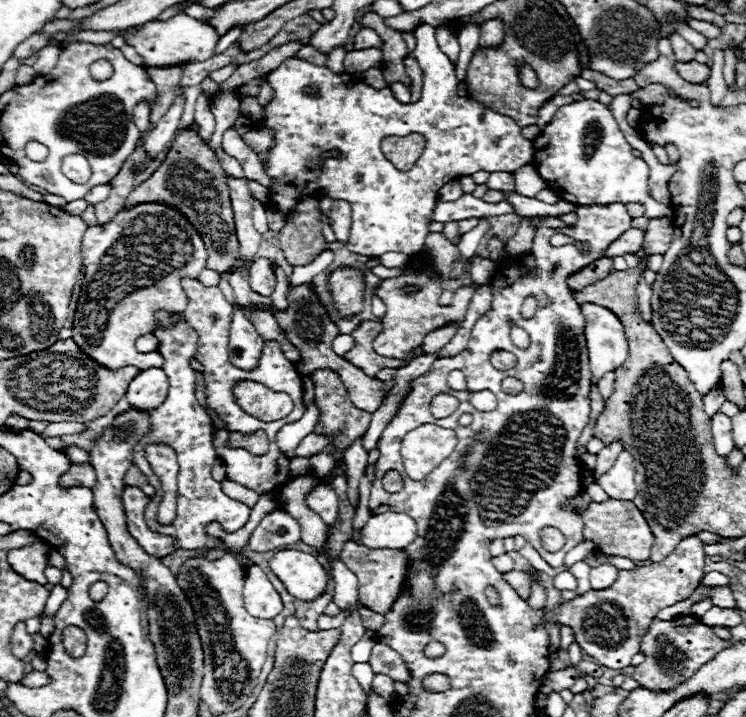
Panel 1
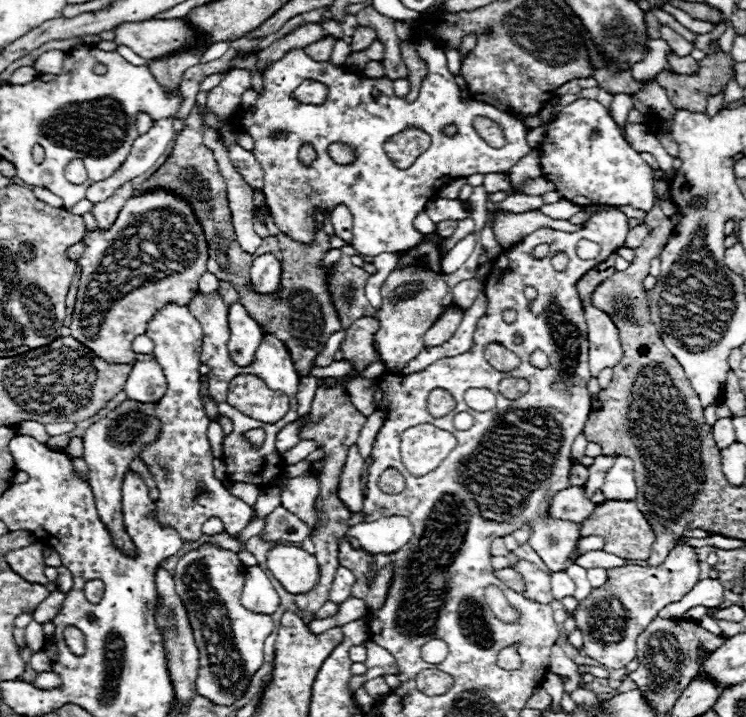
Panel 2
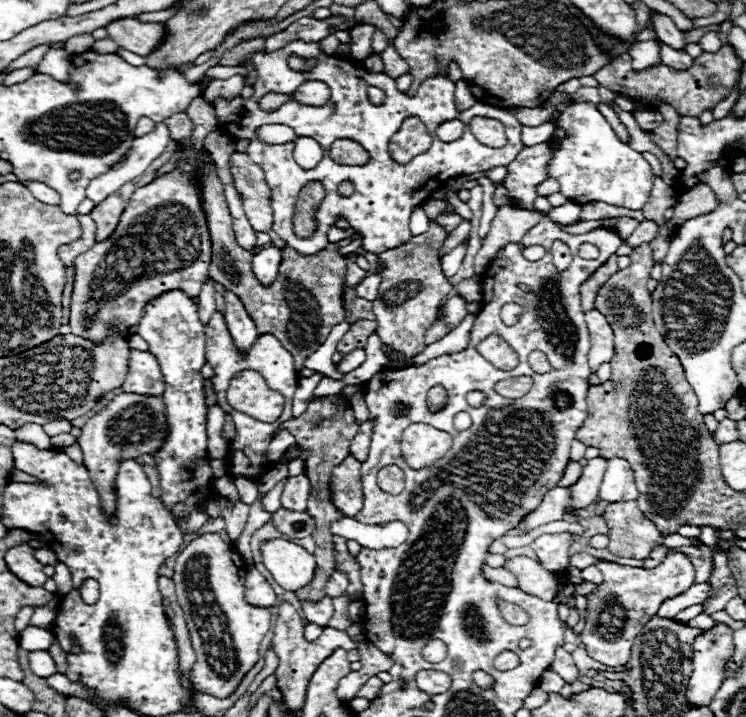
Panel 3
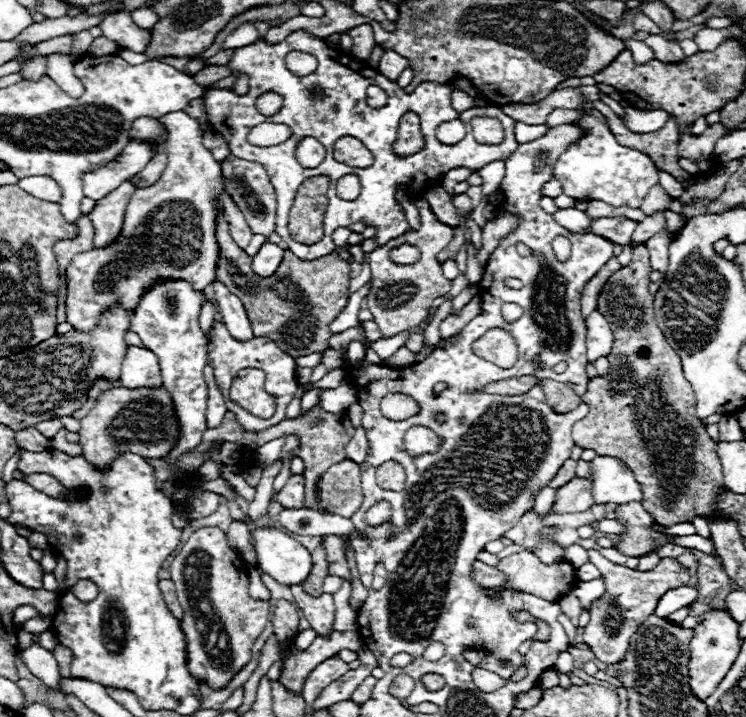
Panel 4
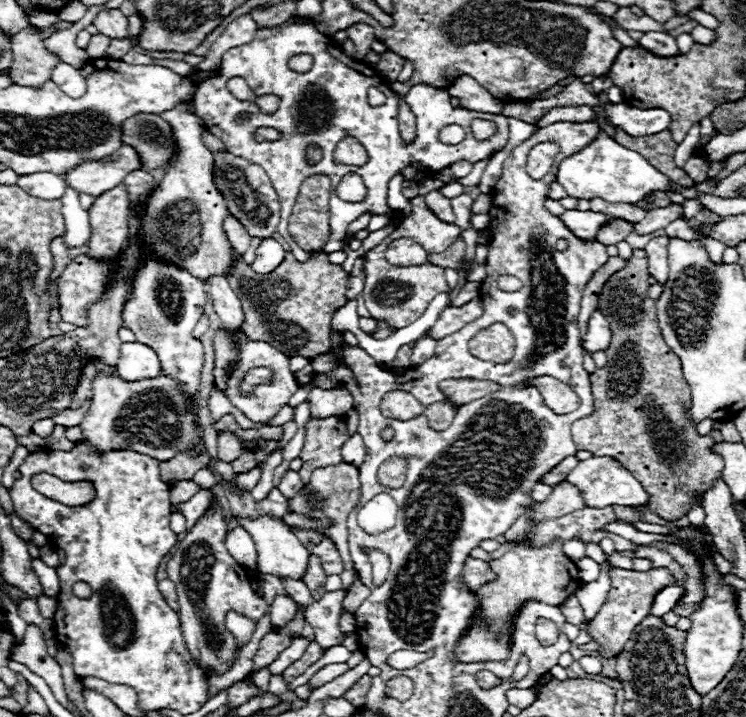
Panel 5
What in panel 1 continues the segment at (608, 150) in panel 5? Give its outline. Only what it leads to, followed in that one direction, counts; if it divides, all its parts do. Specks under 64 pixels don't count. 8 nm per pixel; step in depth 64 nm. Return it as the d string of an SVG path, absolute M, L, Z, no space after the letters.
M582 100L558 108L554 118L532 140L534 164L538 174L548 182L560 200L588 206L588 204L614 204L614 202L640 202L644 204L645 217L670 218L672 206L660 204L648 196L648 164L632 156L632 146L624 140L612 112L598 100Z

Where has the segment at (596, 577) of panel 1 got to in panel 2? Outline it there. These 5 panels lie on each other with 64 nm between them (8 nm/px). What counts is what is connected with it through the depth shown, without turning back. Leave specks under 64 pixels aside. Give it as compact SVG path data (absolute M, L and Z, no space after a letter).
M590 568L588 570L588 580L590 580L592 588L600 588L608 582L608 570L606 568Z

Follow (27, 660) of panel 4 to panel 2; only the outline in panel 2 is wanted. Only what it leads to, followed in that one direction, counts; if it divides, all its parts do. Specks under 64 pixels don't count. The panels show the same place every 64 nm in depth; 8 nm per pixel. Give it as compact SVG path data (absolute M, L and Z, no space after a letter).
M36 652L30 660L30 666L34 672L44 672L44 670L52 668L52 660L46 656L46 652Z

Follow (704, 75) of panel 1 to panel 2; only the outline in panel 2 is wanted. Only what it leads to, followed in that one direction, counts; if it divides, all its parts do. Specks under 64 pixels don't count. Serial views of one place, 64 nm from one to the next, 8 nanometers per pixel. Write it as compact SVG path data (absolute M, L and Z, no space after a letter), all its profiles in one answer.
M670 54L668 62L670 62L670 66L672 66L672 70L674 70L676 74L690 74L690 76L692 76L692 74L696 74L696 72L700 70L698 62L696 62L694 58L690 58L690 56L678 58L676 54Z

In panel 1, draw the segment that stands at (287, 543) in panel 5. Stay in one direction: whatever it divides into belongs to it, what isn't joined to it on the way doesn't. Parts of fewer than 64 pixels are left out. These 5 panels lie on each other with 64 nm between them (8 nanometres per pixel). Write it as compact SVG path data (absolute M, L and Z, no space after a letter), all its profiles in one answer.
M282 550L270 560L270 568L282 580L286 590L298 600L316 600L326 590L326 570L318 558L310 554Z

